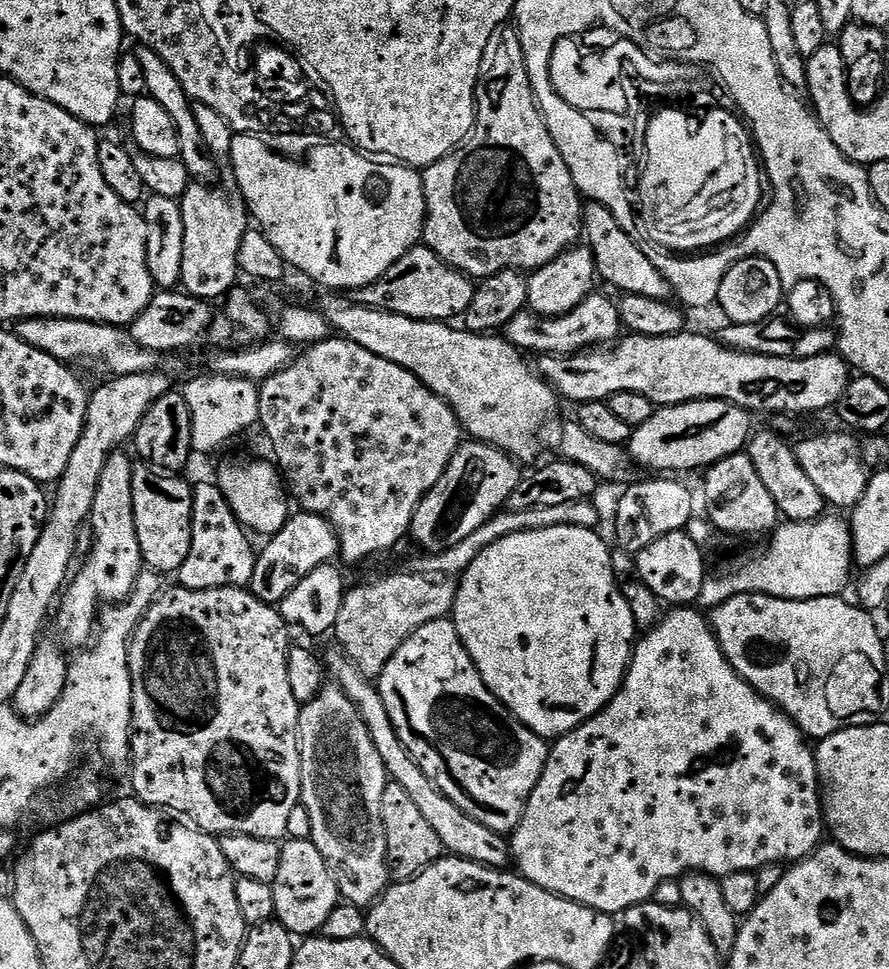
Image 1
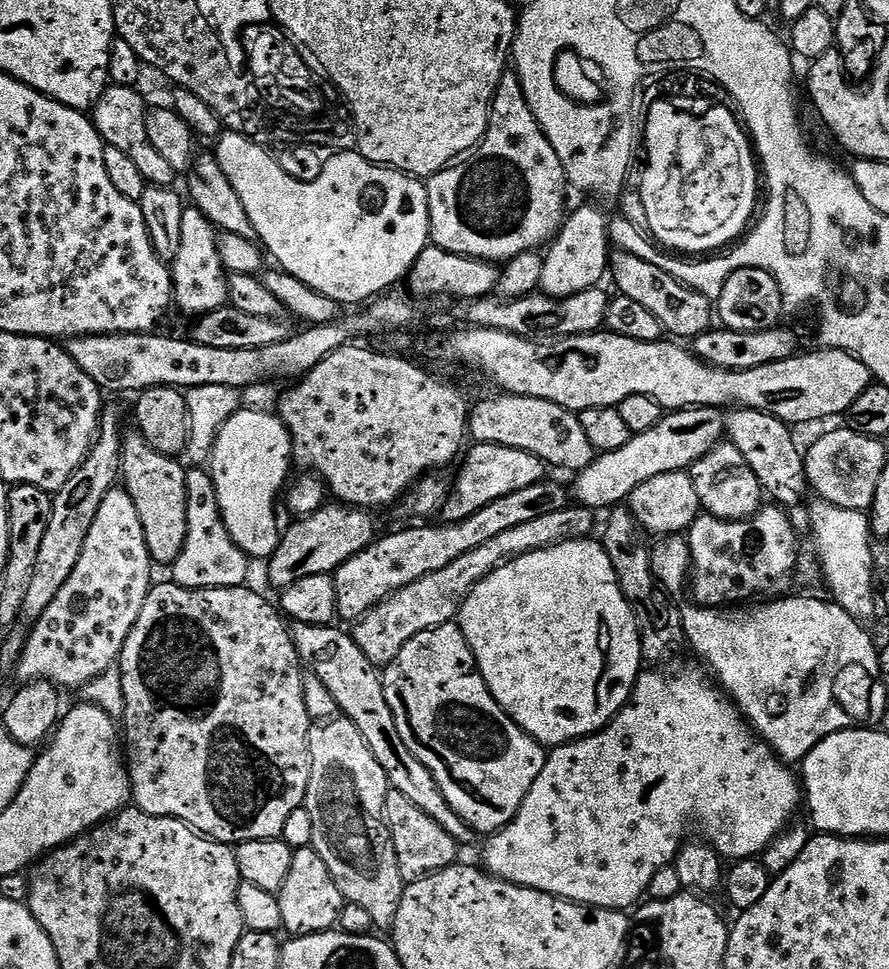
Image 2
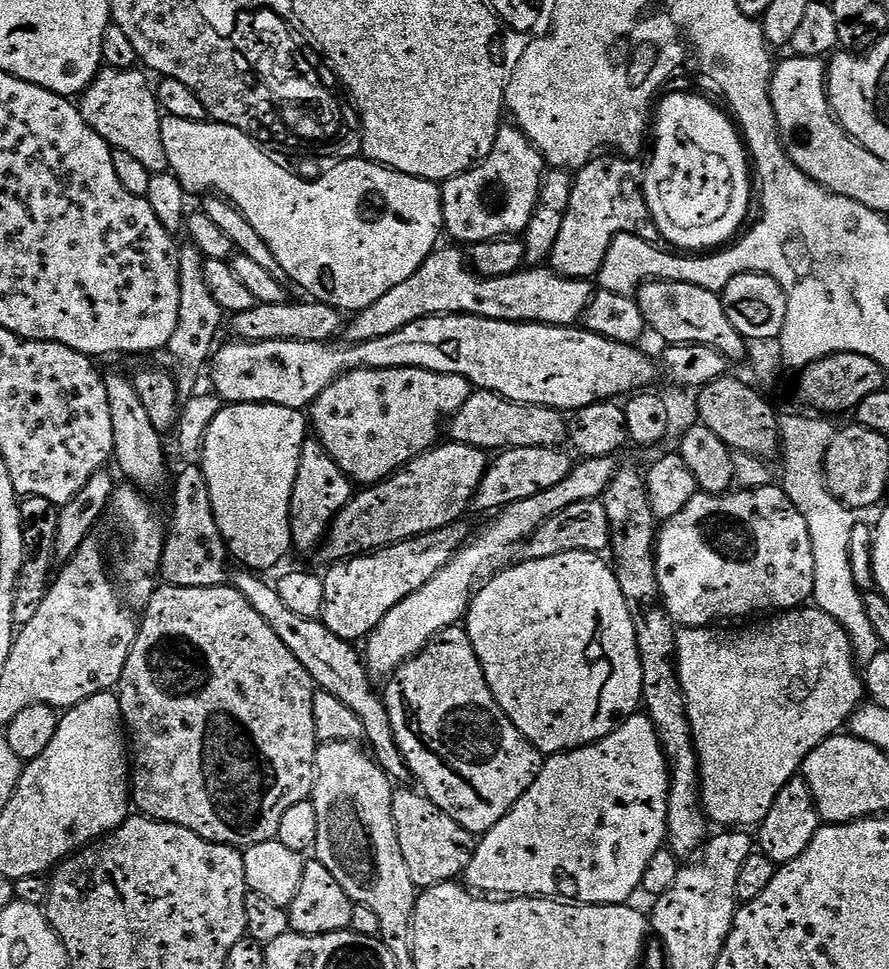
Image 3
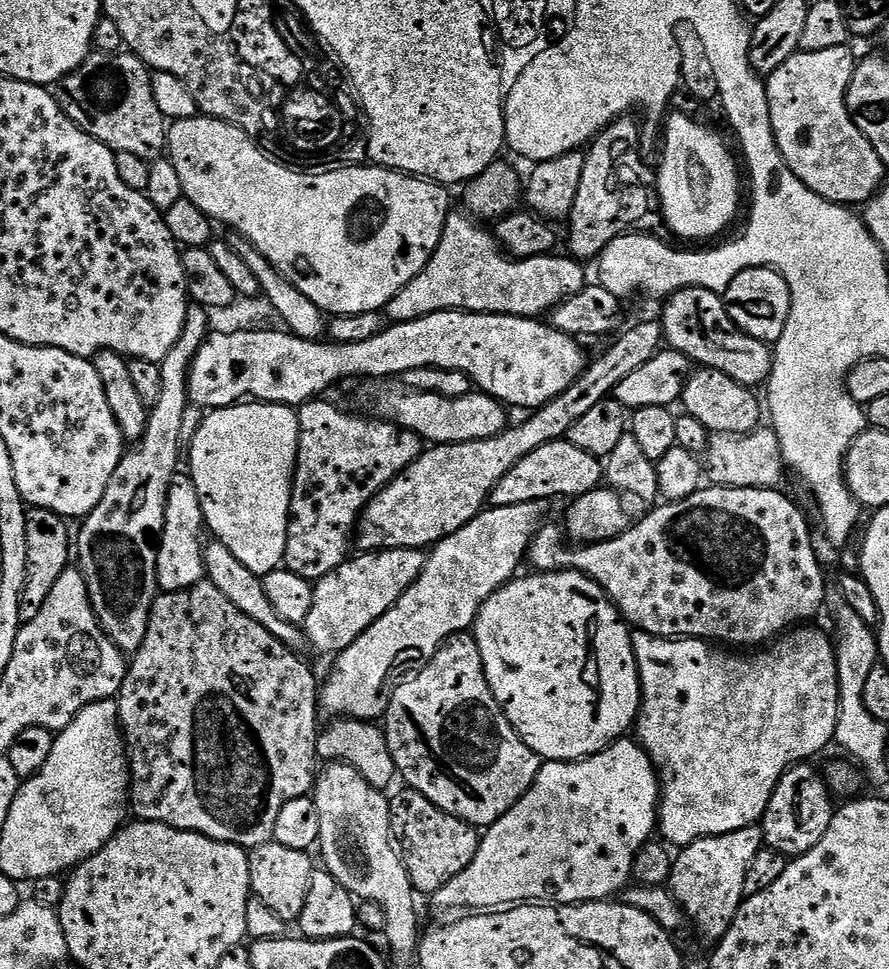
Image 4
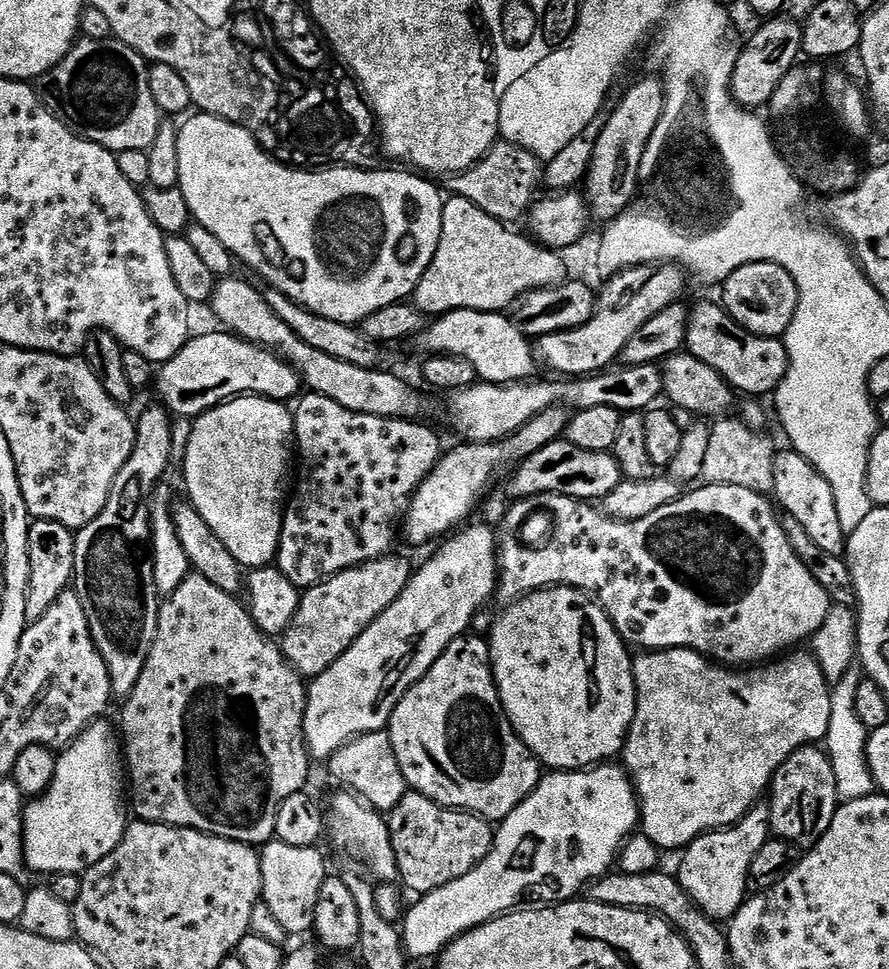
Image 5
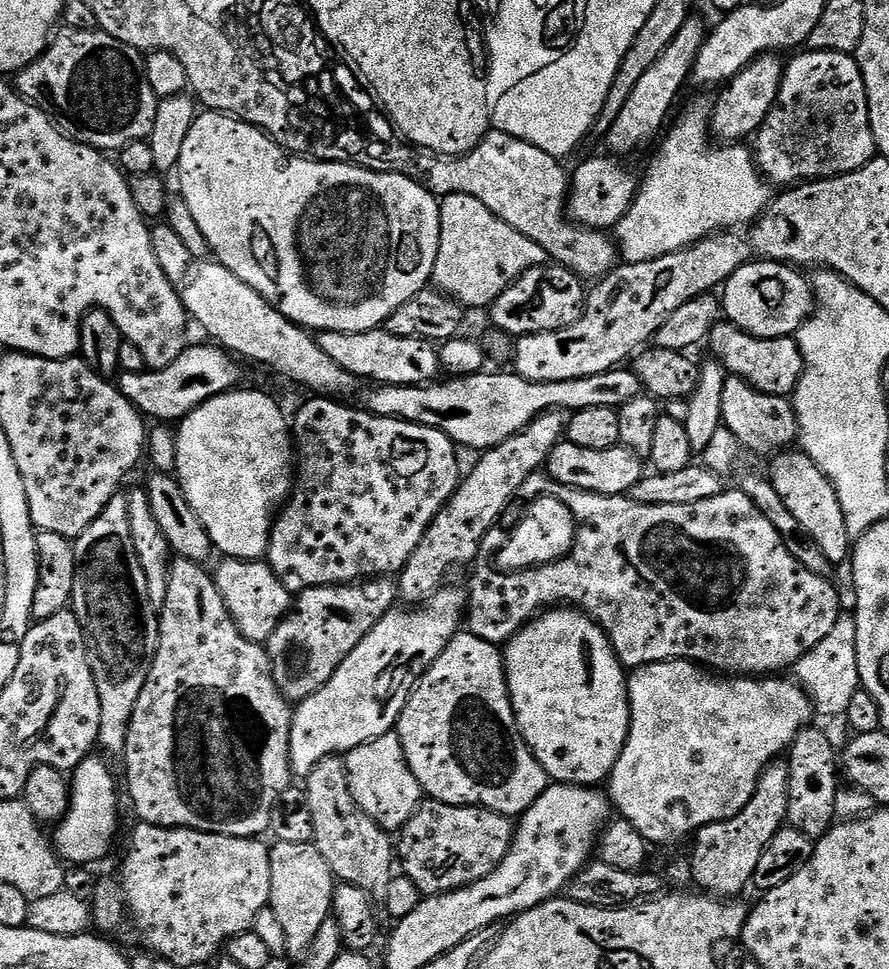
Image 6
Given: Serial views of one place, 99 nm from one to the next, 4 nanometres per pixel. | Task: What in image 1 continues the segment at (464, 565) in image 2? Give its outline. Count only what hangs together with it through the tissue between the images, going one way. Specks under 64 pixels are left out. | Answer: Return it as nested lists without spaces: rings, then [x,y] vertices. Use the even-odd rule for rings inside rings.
[[[405,570],[372,580],[369,584],[360,584],[357,588],[349,587],[344,594],[342,610],[338,610],[335,643],[364,676],[378,678],[382,670],[386,670],[386,662],[394,658],[394,650],[398,650],[414,630],[422,630],[426,622],[451,617],[456,585],[457,581],[452,578],[433,579]]]

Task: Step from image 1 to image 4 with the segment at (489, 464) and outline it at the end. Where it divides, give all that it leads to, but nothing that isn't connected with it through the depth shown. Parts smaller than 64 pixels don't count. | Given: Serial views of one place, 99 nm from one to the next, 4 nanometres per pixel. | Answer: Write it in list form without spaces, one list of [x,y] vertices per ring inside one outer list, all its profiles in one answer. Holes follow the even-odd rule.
[[[568,439],[555,440],[546,446],[538,446],[538,450],[530,450],[526,458],[522,458],[494,486],[490,497],[491,507],[518,506],[522,502],[542,500],[552,502],[555,496],[575,498],[590,490],[601,487],[604,480],[604,466],[601,457],[586,454],[586,450],[578,450]]]

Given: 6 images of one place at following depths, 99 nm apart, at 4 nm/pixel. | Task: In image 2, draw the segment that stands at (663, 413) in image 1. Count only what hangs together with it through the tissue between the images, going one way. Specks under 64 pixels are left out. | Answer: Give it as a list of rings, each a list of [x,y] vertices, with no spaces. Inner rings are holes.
[[[686,408],[683,410],[669,411],[658,422],[658,426],[645,432],[637,432],[622,446],[613,452],[601,452],[590,466],[586,466],[575,477],[576,492],[574,488],[574,500],[577,505],[593,510],[611,509],[621,502],[627,501],[633,490],[642,486],[642,482],[650,482],[650,478],[658,478],[658,474],[670,474],[671,472],[683,472],[692,464],[698,462],[706,454],[725,439],[726,416],[720,408]]]

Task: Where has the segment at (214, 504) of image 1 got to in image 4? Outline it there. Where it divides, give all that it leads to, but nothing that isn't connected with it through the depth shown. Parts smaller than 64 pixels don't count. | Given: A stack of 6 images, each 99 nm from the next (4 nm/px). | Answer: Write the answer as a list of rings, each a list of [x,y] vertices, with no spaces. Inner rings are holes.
[[[177,471],[173,476],[164,509],[164,529],[158,538],[156,550],[156,586],[161,593],[180,592],[183,588],[193,588],[205,579],[206,525],[198,490],[187,471]]]

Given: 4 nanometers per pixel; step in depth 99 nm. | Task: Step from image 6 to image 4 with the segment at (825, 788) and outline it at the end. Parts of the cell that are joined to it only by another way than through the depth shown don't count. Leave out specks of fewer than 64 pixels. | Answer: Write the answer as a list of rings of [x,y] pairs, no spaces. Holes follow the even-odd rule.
[[[801,762],[792,765],[784,777],[778,782],[774,794],[770,798],[770,806],[766,806],[766,814],[762,821],[764,843],[782,855],[795,858],[814,850],[818,842],[822,842],[822,834],[826,834],[826,826],[830,826],[834,811],[833,793],[827,779],[813,765]]]

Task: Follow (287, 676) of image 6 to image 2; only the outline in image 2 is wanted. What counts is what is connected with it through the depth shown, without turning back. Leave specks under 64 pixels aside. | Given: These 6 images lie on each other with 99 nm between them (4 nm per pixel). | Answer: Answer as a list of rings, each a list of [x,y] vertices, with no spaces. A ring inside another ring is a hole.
[[[545,478],[534,482],[534,486],[514,490],[506,494],[506,498],[498,498],[482,506],[478,514],[470,514],[470,518],[462,522],[428,522],[425,523],[428,524],[425,528],[404,528],[389,536],[381,535],[335,571],[336,610],[339,619],[355,622],[387,596],[393,596],[398,590],[402,590],[402,586],[410,586],[410,582],[418,582],[418,578],[426,578],[426,574],[434,574],[442,570],[442,566],[450,566],[454,558],[470,554],[470,550],[482,546],[482,542],[490,542],[490,538],[498,538],[498,534],[505,530],[522,526],[522,522],[531,522],[542,514],[567,508],[569,504],[569,489],[567,492],[558,481]]]

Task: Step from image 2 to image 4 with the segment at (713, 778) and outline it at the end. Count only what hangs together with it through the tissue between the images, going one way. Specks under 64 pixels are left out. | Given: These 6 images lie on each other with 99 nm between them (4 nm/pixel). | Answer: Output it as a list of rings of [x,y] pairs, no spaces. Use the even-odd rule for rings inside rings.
[[[621,738],[612,743],[606,750],[598,754],[588,756],[584,760],[550,760],[541,763],[538,774],[530,786],[527,794],[520,799],[512,809],[498,822],[494,822],[481,835],[480,845],[474,854],[474,862],[458,874],[442,890],[431,893],[430,900],[433,900],[440,908],[464,908],[460,910],[500,910],[505,906],[515,906],[527,904],[529,902],[547,902],[549,904],[591,904],[593,902],[604,902],[617,892],[623,893],[629,887],[632,880],[632,867],[634,858],[642,846],[653,839],[654,833],[658,828],[658,813],[660,810],[660,782],[658,770],[652,764],[652,759],[644,753],[644,748],[640,743],[632,738]]]

